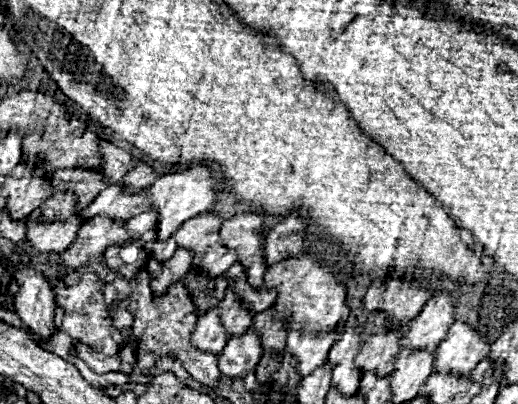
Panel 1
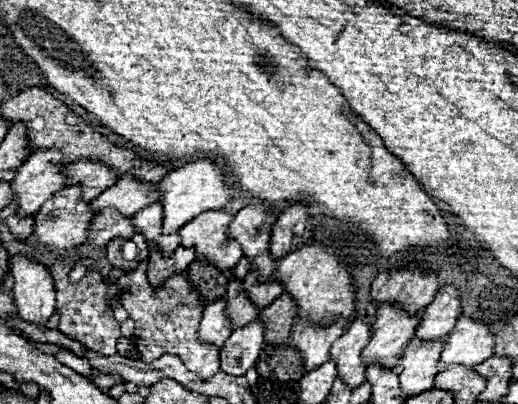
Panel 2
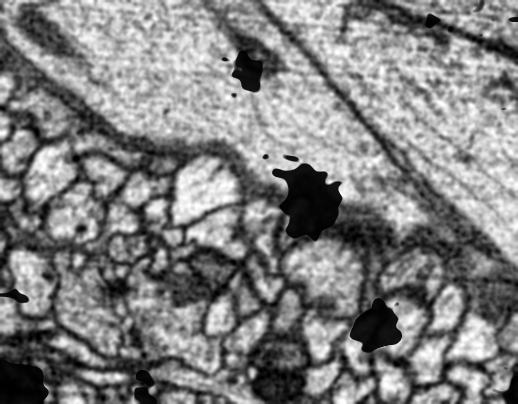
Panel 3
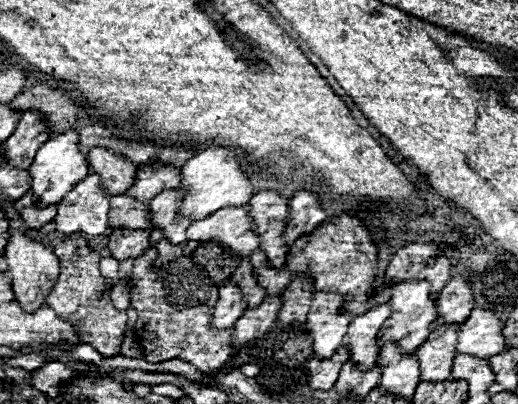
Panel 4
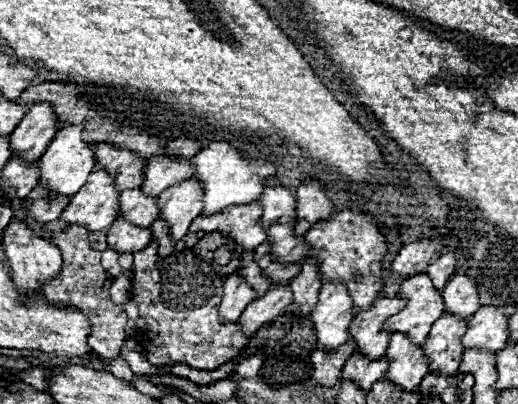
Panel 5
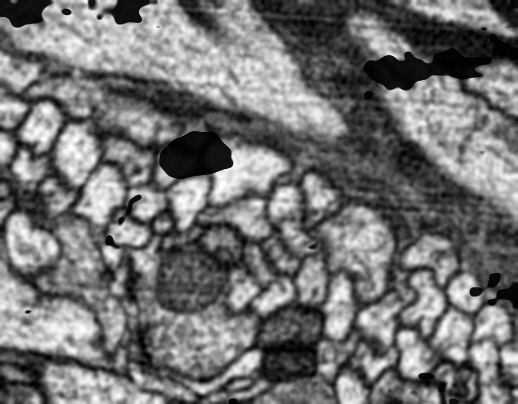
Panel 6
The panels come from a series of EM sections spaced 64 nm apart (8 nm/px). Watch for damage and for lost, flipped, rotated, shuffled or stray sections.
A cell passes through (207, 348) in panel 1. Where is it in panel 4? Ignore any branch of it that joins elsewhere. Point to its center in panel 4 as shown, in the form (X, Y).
(231, 306)

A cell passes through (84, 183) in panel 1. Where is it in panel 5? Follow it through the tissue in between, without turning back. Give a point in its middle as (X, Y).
(128, 170)

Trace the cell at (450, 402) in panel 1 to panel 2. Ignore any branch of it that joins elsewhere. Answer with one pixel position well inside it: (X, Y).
(465, 384)

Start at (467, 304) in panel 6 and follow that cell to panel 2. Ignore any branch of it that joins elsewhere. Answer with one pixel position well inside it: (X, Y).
(440, 318)

